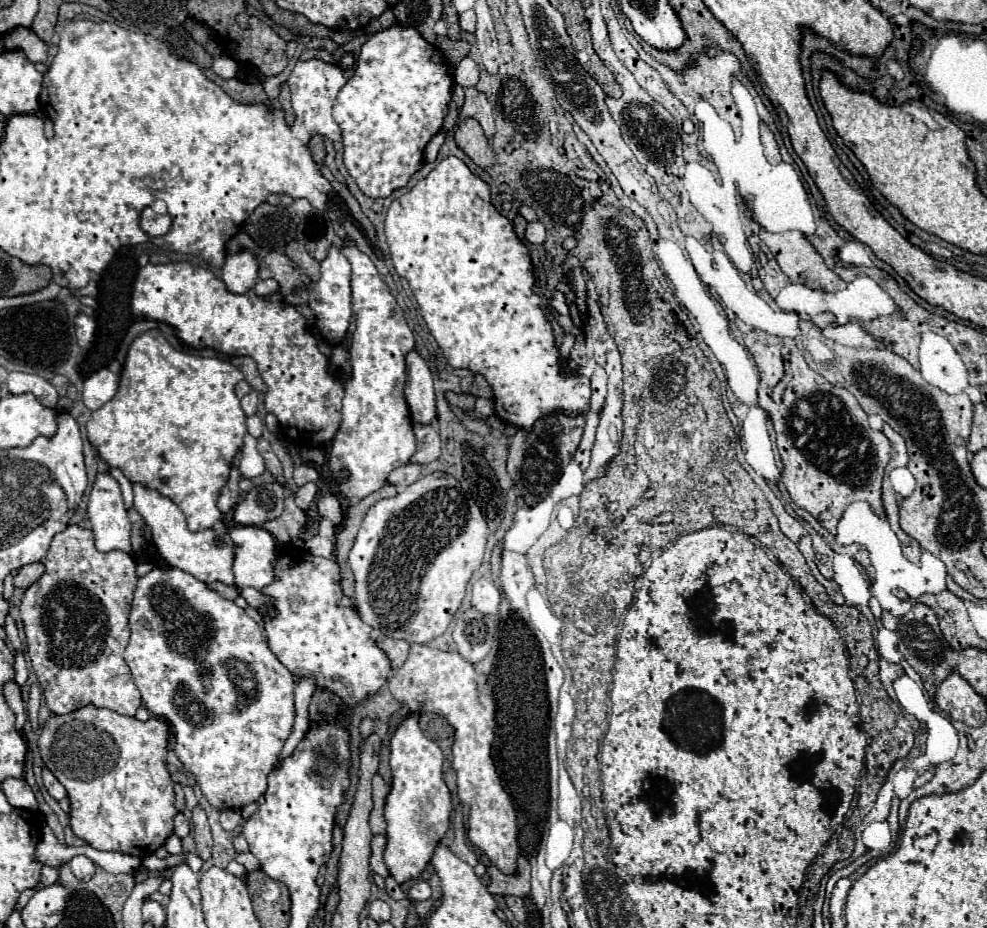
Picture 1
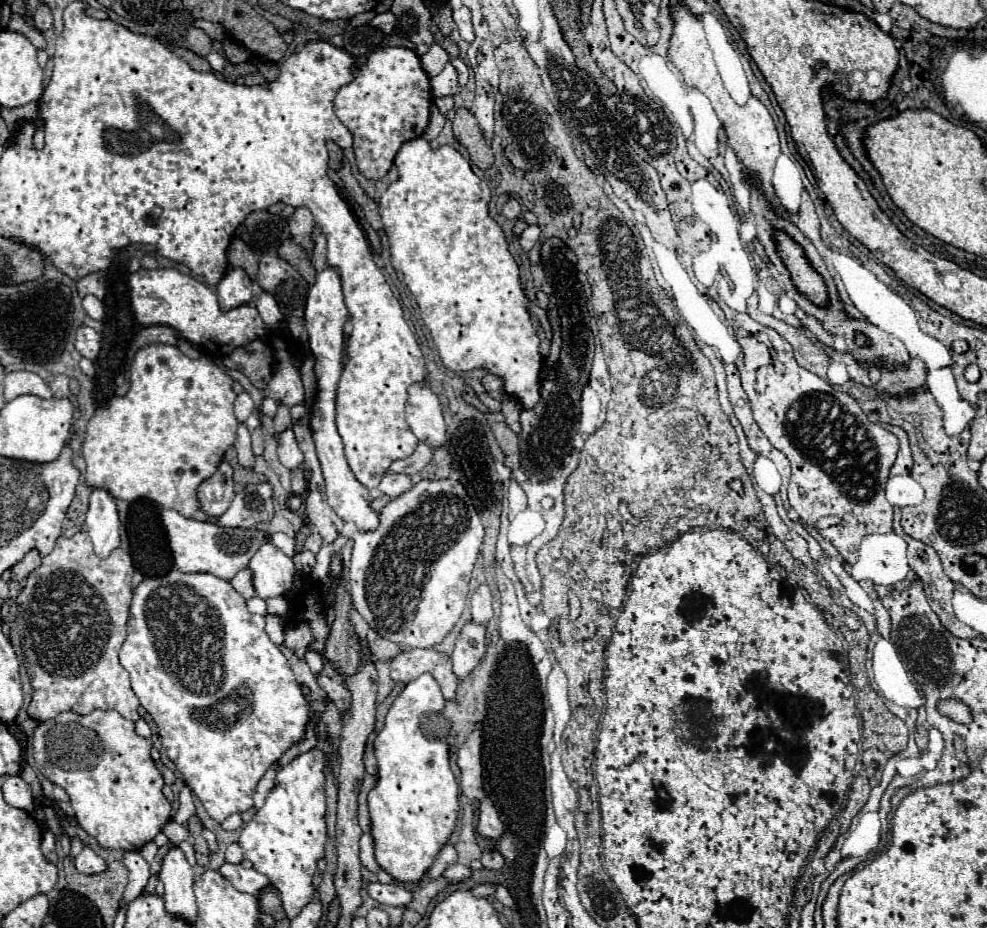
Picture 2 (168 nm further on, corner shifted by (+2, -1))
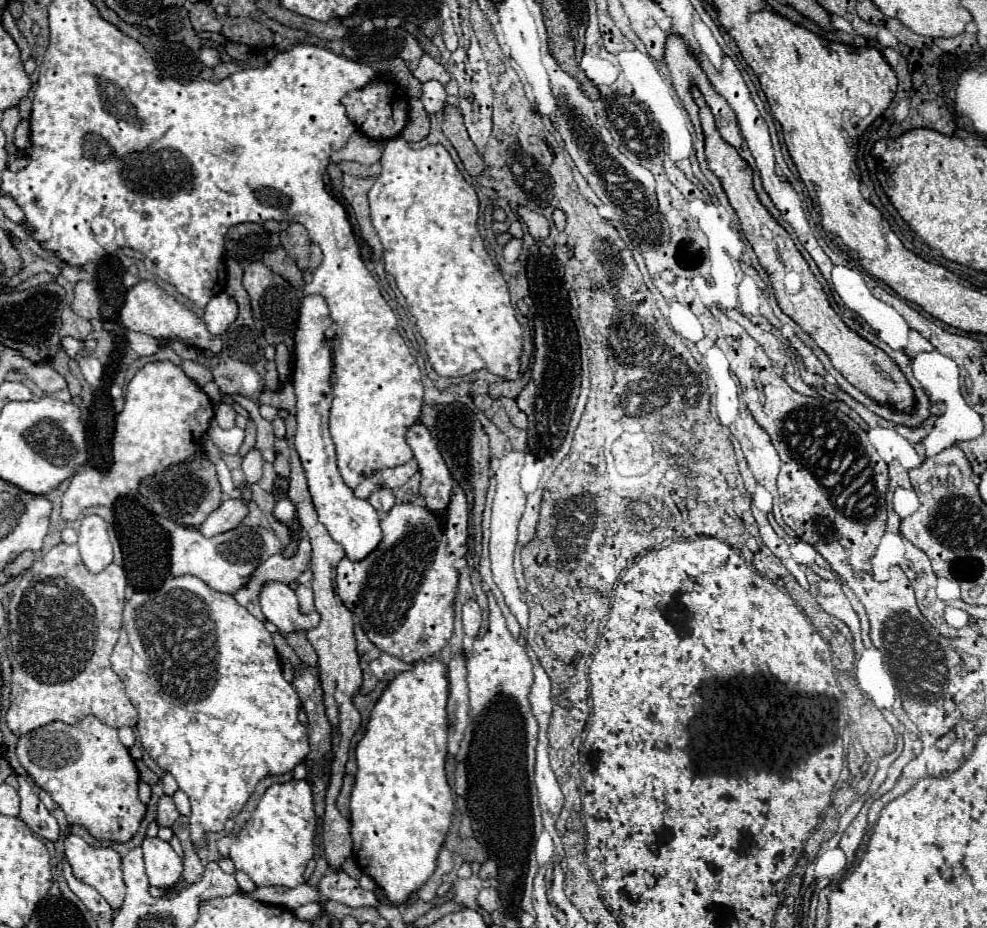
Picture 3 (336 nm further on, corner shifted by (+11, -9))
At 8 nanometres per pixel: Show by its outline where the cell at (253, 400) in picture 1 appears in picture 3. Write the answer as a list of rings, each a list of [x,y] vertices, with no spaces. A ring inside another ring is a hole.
[[[221,402],[217,414],[215,414],[215,420],[221,428],[233,428],[235,426],[235,418],[237,418],[237,410],[233,408],[233,404],[227,404],[227,402]]]

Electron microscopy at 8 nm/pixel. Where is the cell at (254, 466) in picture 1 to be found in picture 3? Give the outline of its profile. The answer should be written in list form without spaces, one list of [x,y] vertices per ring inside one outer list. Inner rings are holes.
[[[211,422],[211,428],[209,428],[209,438],[213,440],[213,444],[219,448],[219,452],[223,454],[237,454],[239,452],[239,446],[243,442],[243,430],[241,428],[229,428],[229,430],[223,430],[219,428],[215,422]]]

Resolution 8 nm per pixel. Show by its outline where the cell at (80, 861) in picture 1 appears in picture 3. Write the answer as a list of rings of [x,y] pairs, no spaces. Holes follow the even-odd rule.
[[[79,836],[65,838],[65,856],[73,866],[77,880],[93,886],[113,910],[119,910],[125,898],[121,876],[121,858],[111,848],[93,848]]]

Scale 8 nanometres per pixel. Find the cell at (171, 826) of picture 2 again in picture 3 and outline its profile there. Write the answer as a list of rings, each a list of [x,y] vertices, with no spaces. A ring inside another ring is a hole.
[[[163,796],[163,798],[159,800],[157,826],[159,826],[159,828],[171,828],[177,818],[179,818],[179,812],[177,812],[175,804],[169,800],[169,796]]]

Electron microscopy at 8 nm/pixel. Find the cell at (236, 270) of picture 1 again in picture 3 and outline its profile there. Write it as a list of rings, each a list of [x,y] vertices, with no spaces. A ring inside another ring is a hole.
[[[227,292],[213,296],[205,306],[203,320],[211,334],[223,334],[229,328],[229,324],[235,322],[235,318],[237,318],[237,302]]]

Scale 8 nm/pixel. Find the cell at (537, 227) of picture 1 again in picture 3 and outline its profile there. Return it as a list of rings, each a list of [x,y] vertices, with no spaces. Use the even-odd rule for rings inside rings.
[[[513,238],[513,240],[503,248],[503,258],[505,258],[507,262],[517,262],[519,252],[521,252],[521,246],[523,246],[523,242],[521,242],[519,238]]]

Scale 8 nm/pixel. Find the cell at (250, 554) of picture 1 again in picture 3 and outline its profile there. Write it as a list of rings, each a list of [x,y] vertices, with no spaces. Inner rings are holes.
[[[265,582],[259,604],[269,622],[273,622],[281,634],[289,634],[293,630],[311,630],[319,624],[319,614],[301,614],[295,592],[283,582]]]

